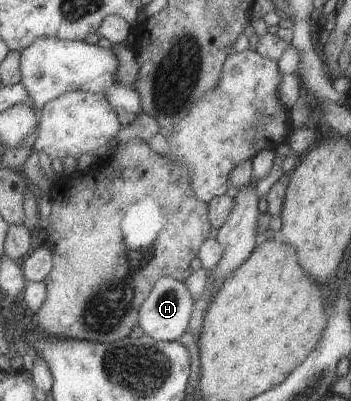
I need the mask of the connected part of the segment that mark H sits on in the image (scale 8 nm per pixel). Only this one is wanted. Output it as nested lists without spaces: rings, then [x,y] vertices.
[[[165,276],[153,284],[138,311],[138,326],[143,333],[156,340],[173,341],[187,329],[193,298],[184,282]]]

